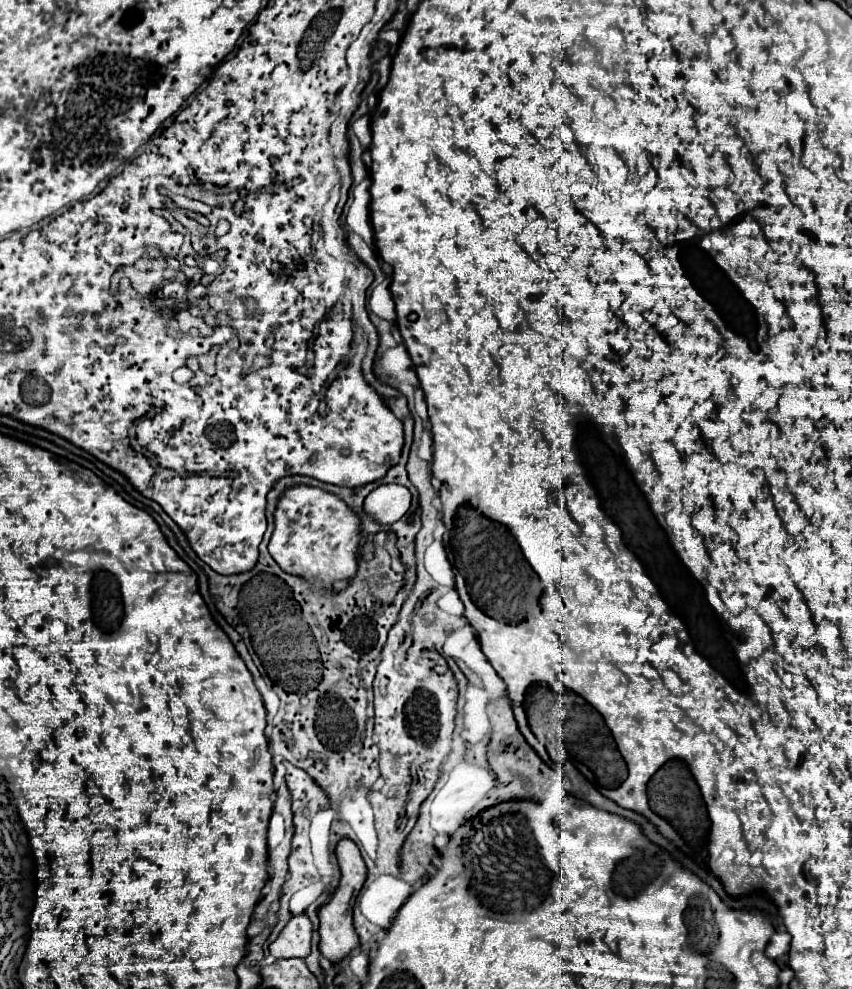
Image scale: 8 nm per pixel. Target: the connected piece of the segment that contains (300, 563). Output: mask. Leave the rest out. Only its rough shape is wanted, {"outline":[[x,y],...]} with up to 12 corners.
{"outline":[[310,486],[282,494],[268,550],[322,588],[356,574],[358,518]]}

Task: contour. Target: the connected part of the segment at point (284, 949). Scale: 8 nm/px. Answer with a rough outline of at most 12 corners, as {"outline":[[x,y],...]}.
{"outline":[[292,914],[268,946],[274,958],[304,958],[312,924]]}

